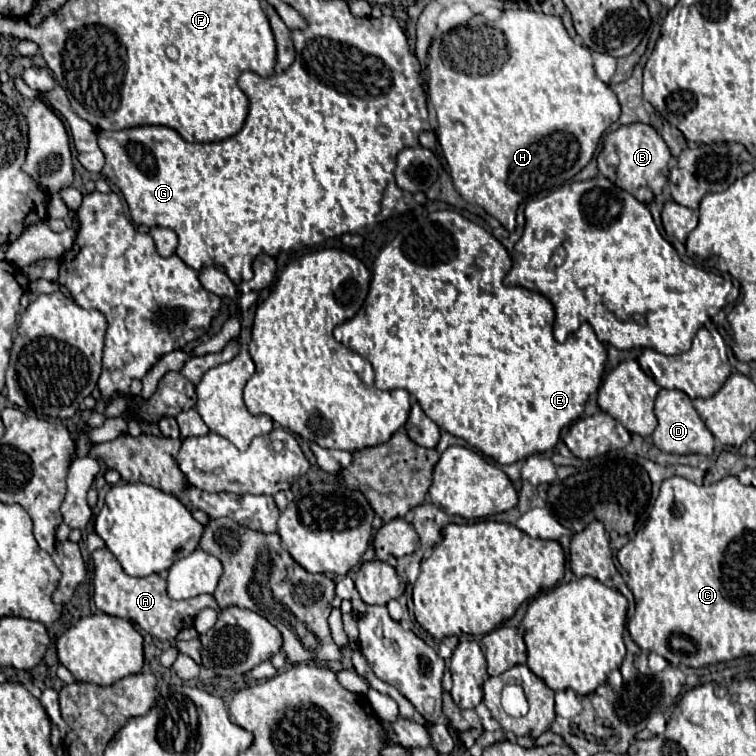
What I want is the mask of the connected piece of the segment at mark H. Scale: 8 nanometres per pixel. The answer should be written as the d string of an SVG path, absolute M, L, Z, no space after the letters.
M506 9L506 11L502 11L498 21L486 19L484 23L478 23L478 25L474 23L474 29L460 25L448 33L434 37L434 43L430 47L430 57L432 57L432 63L428 67L428 71L430 71L428 99L430 99L432 107L436 109L438 141L440 141L442 153L448 161L454 189L462 195L462 199L466 199L468 203L480 205L488 215L496 217L504 225L504 229L508 229L508 231L514 231L514 227L516 227L518 205L526 199L548 195L552 189L562 187L576 173L580 173L586 167L586 163L592 159L602 133L620 117L618 99L610 91L610 87L596 77L590 51L572 41L572 37L568 35L568 31L566 31L566 27L558 15L544 15L544 13L536 13L536 11L508 11Z

